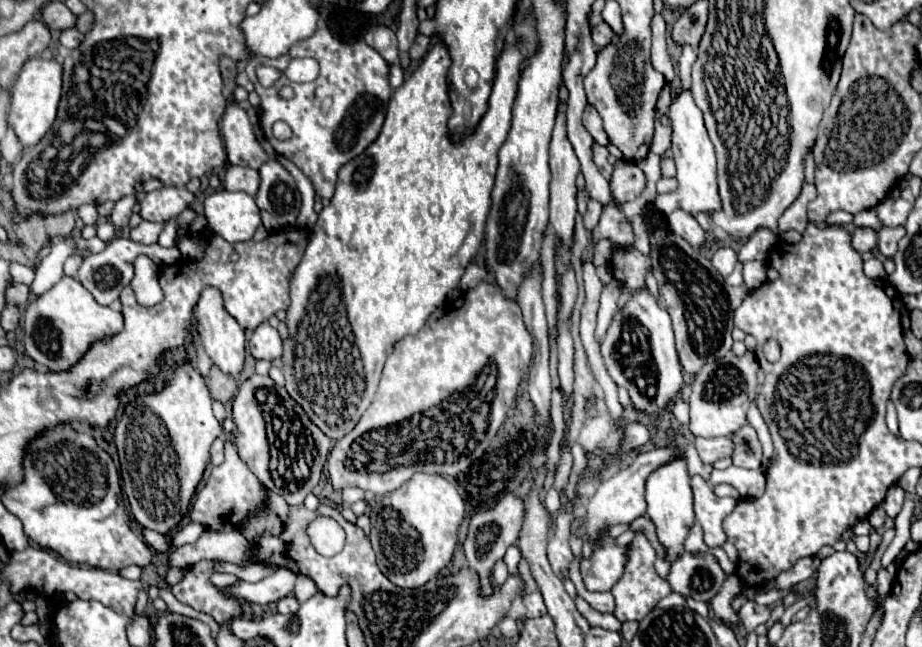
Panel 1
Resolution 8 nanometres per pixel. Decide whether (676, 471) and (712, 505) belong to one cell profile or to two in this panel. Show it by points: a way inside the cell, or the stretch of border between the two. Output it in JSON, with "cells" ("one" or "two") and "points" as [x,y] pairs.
{"cells":"two","points":[[690,477],[690,485],[692,488],[694,498],[694,513],[696,523]]}

